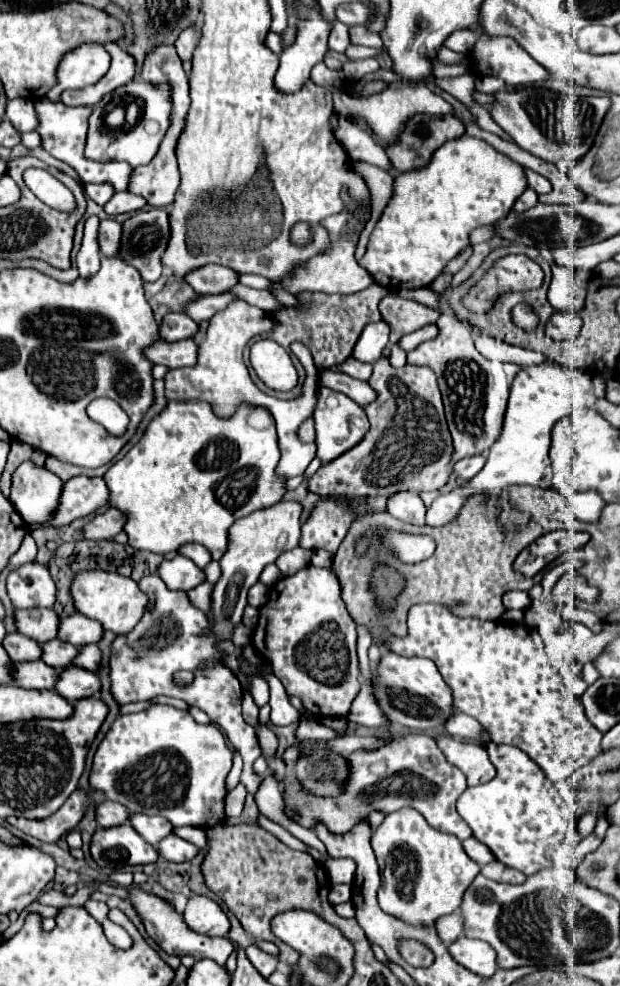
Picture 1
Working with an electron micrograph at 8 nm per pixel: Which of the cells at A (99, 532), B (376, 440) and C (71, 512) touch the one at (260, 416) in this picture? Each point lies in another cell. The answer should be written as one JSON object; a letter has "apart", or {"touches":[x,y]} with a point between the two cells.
{"A":{"touches":[123,511]},"B":"apart","C":{"touches":[108,489]}}

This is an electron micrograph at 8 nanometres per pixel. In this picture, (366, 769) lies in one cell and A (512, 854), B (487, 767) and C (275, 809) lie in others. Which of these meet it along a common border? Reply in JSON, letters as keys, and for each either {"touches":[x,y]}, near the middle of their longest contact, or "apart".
{"A":{"touches":[460,815]},"B":{"touches":[450,763]},"C":{"touches":[290,816]}}

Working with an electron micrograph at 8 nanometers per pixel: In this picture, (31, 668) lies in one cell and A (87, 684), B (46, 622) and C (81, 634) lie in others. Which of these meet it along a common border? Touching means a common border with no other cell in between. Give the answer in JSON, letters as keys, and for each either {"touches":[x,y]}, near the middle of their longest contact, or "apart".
{"A":{"touches":[58,680]},"B":"apart","C":"apart"}

